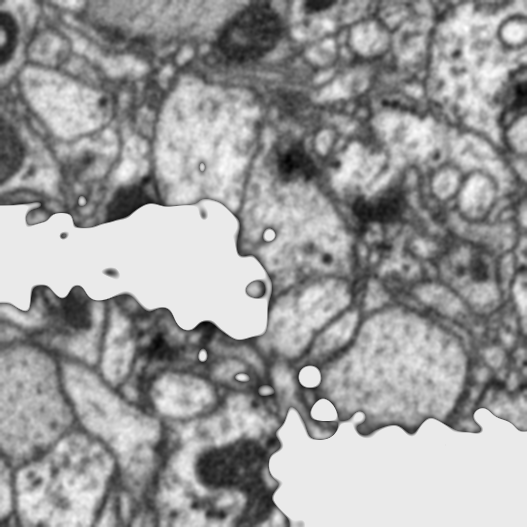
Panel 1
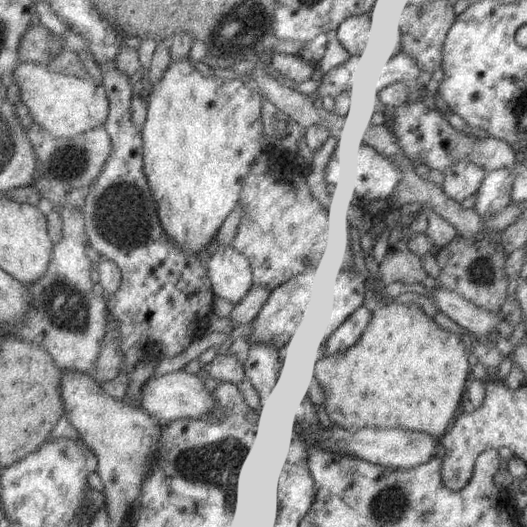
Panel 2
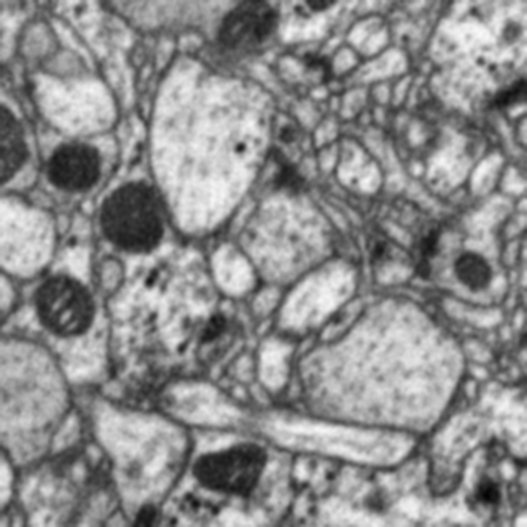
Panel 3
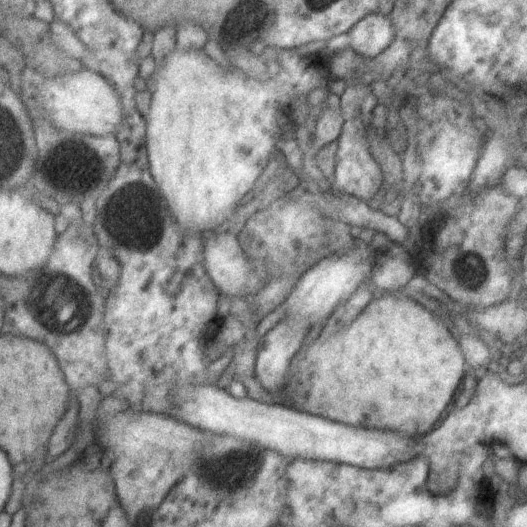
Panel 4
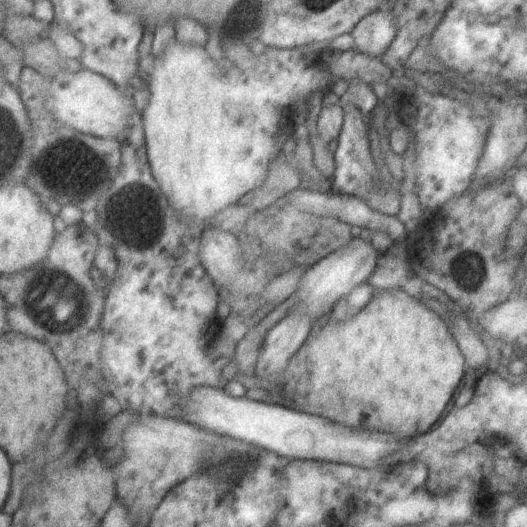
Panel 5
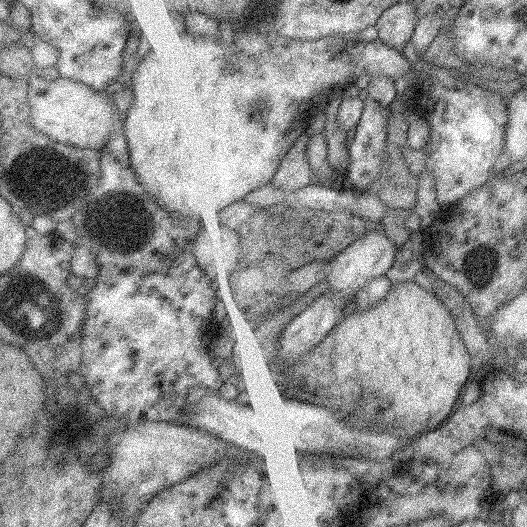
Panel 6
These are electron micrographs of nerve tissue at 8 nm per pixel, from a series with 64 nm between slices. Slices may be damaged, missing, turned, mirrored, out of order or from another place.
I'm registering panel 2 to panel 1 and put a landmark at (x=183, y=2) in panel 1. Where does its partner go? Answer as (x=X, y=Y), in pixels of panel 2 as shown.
(x=177, y=0)

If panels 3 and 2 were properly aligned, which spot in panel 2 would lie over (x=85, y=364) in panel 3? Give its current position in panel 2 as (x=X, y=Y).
(x=81, y=363)

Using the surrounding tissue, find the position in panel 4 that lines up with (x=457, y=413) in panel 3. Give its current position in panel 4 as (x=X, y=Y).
(x=457, y=413)

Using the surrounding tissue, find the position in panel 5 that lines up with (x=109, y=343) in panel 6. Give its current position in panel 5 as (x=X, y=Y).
(x=121, y=339)

